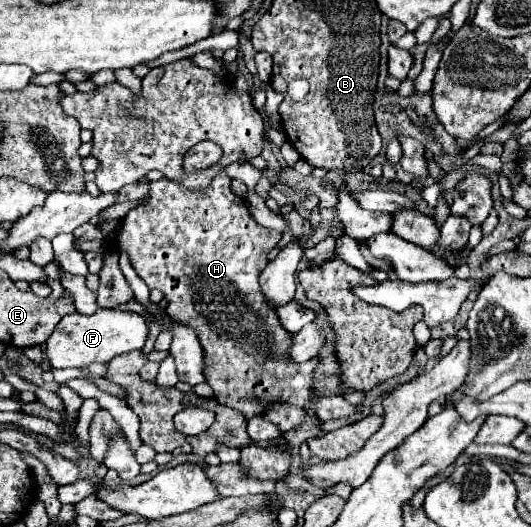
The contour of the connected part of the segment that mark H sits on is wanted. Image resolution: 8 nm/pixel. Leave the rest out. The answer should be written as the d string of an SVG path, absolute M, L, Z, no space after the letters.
M223 170L207 188L199 192L189 192L181 184L171 184L167 178L151 182L145 202L129 210L121 220L117 236L111 242L111 250L117 254L127 254L131 266L143 278L143 282L149 288L165 292L165 312L173 320L197 332L205 354L203 376L221 404L239 410L245 418L259 416L259 412L263 412L263 404L271 400L283 400L301 408L313 408L323 422L353 414L357 408L351 406L343 396L317 394L313 378L321 362L319 356L307 362L289 360L289 348L293 346L291 342L295 334L287 332L281 326L275 308L269 304L267 296L263 296L257 280L259 272L267 266L265 254L277 246L281 232L259 226L249 214L245 200L231 192L229 182L231 180Z

